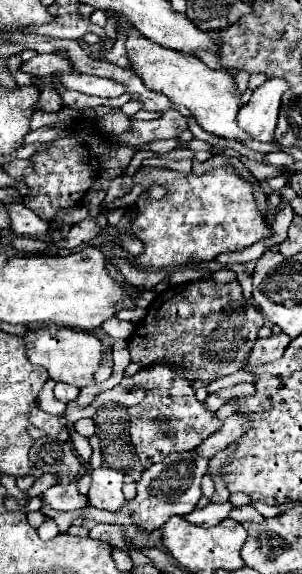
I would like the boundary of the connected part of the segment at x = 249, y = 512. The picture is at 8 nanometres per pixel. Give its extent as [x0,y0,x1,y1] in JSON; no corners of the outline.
[230,505,264,523]

